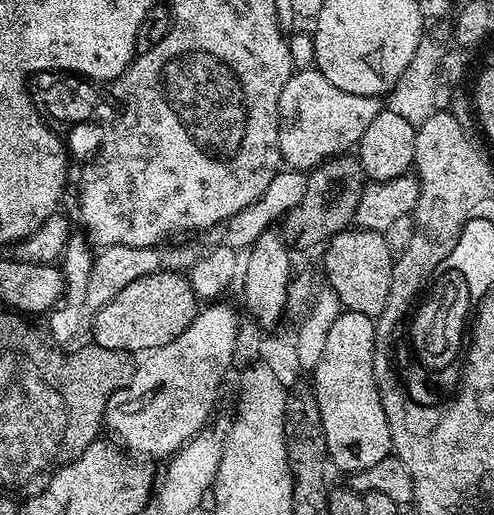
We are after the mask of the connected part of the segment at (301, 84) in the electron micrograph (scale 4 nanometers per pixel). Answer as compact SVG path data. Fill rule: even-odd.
M309 66L303 70L295 71L294 75L288 78L288 82L284 82L284 90L280 90L280 110L278 111L279 117L285 118L281 121L278 129L278 145L280 146L280 154L283 161L291 168L299 170L313 170L325 160L331 160L334 156L340 156L349 153L359 142L362 140L364 130L368 130L368 126L372 126L372 118L376 118L376 114L384 111L384 104L377 96L361 96L360 94L348 94L348 90L336 90L336 86L332 86L332 82L328 82L328 78L324 78L324 74L319 72L317 67Z

